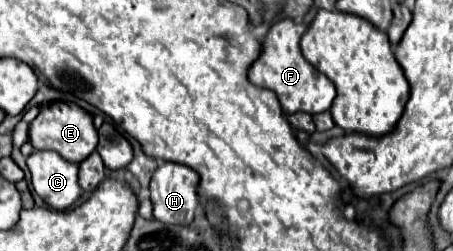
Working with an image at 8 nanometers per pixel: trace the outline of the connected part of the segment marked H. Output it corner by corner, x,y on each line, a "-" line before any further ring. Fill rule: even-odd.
161,162
151,178
153,216
163,224
189,226
199,206
199,174
185,164

